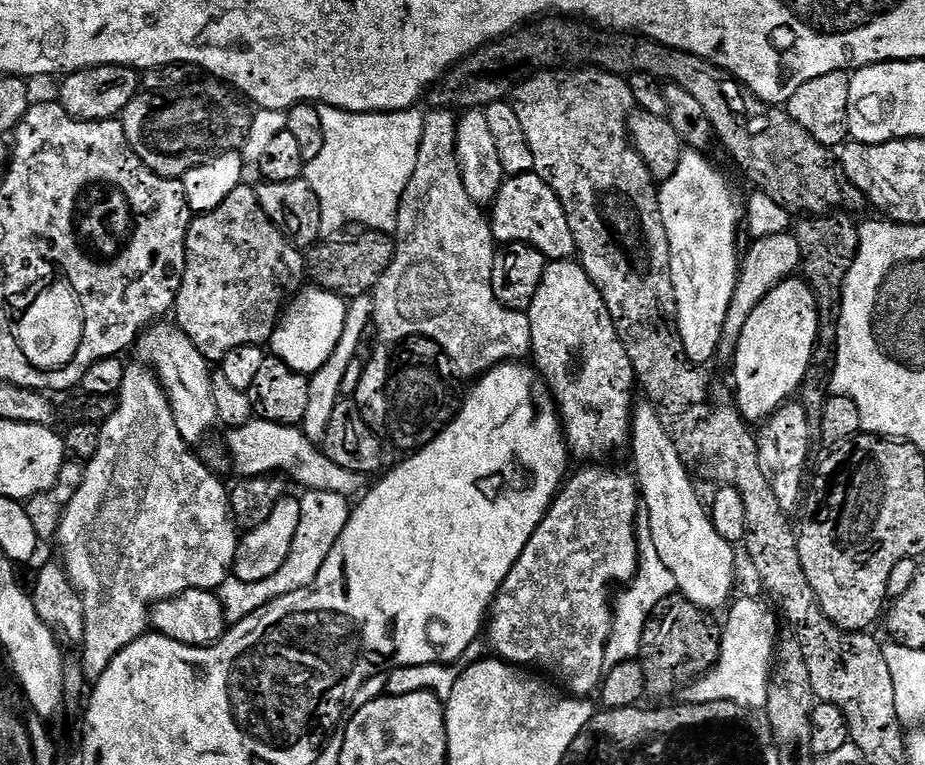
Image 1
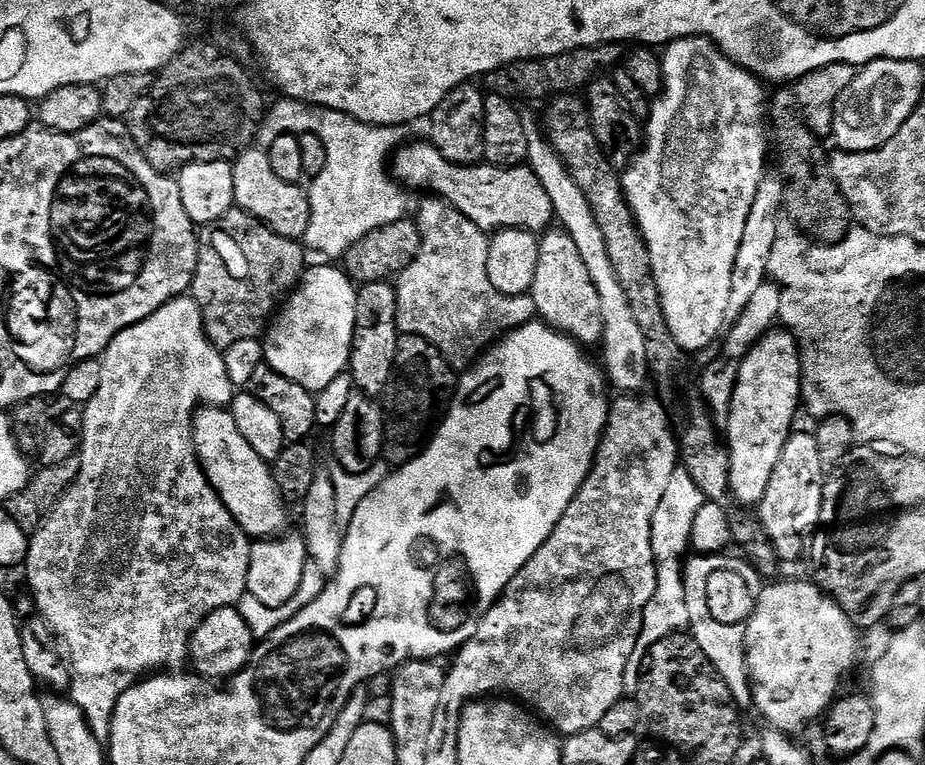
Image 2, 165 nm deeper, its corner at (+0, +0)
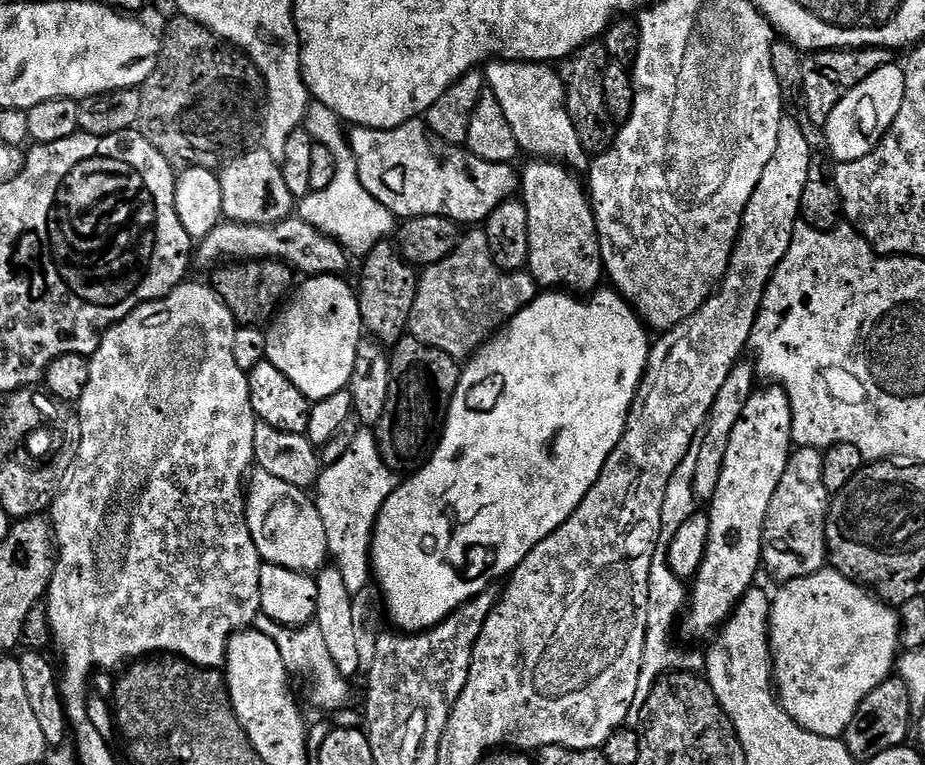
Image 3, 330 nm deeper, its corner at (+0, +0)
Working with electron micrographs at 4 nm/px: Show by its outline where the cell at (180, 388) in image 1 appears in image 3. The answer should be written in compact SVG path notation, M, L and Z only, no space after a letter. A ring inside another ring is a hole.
M253 471L246 484L244 513L263 563L307 574L319 573L329 563L326 526L322 526L315 499L305 489L290 486L274 474Z

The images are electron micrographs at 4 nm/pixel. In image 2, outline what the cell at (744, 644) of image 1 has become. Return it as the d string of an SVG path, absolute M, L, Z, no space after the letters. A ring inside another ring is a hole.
M788 580L785 584L761 587L756 597L756 607L746 621L744 633L755 711L760 711L769 729L785 734L799 733L827 713L841 691L840 679L855 666L856 651L860 648L856 641L858 629L849 616L828 593L816 587L815 583L805 580Z

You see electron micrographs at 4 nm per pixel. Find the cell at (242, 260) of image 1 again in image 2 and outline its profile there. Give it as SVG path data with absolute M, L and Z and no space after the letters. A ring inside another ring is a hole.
M233 210L215 224L203 225L190 296L200 307L210 343L225 350L243 339L260 340L274 313L303 280L304 256L305 249L297 241L267 228L249 212Z

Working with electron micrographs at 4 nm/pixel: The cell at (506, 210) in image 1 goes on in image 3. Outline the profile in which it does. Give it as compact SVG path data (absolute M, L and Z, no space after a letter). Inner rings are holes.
M420 118L397 128L353 127L347 133L347 138L356 159L362 186L397 218L447 216L461 226L480 226L494 210L498 210L498 206L513 199L522 184L521 177L512 164L486 162L473 156L467 147L447 144L442 138L438 138L438 134L431 132L427 123Z

